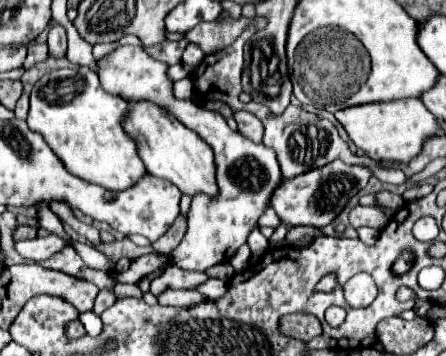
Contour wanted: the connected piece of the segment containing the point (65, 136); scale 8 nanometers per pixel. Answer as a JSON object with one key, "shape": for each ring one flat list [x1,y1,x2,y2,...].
{"shape":[[81,66,79,70,55,70,45,74,31,92,31,108,27,126,43,136,53,152,63,160,65,168,83,180,109,190,133,188,145,174,137,142,123,130,127,102,107,94,97,74]]}

